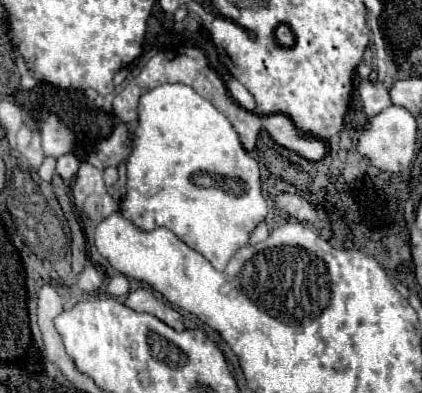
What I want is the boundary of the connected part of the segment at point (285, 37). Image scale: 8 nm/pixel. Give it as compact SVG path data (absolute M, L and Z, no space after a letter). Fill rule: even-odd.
M287 24L277 26L275 38L277 38L277 42L279 42L281 46L285 46L285 48L291 48L291 46L295 44L295 36L293 36L293 32L291 32L291 28L289 28Z

